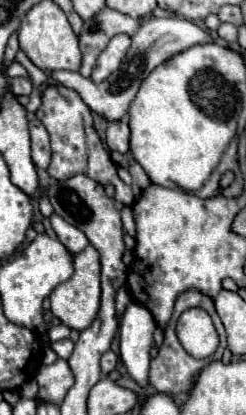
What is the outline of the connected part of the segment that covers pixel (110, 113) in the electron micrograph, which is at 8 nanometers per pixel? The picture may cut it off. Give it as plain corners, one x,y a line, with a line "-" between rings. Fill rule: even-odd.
149,18
141,24
141,28
137,30
137,34
131,38
131,48
125,56
125,60
121,62
123,66
113,72
107,80
95,84
93,80
89,78
83,78
79,72
53,72
53,80
57,84
63,84
67,88
73,88
79,92
79,96
83,98
83,102
93,110
97,112
99,116
103,116
107,122
113,122
113,120
121,120
127,110
129,110
129,104
133,102
135,94
137,94
137,88
141,86
143,78
155,68
159,66
161,62
165,62
167,58
183,52
185,48
189,46
195,46
195,44
203,44
203,42
211,42
211,36
195,26
193,22
189,20
179,20
179,18

